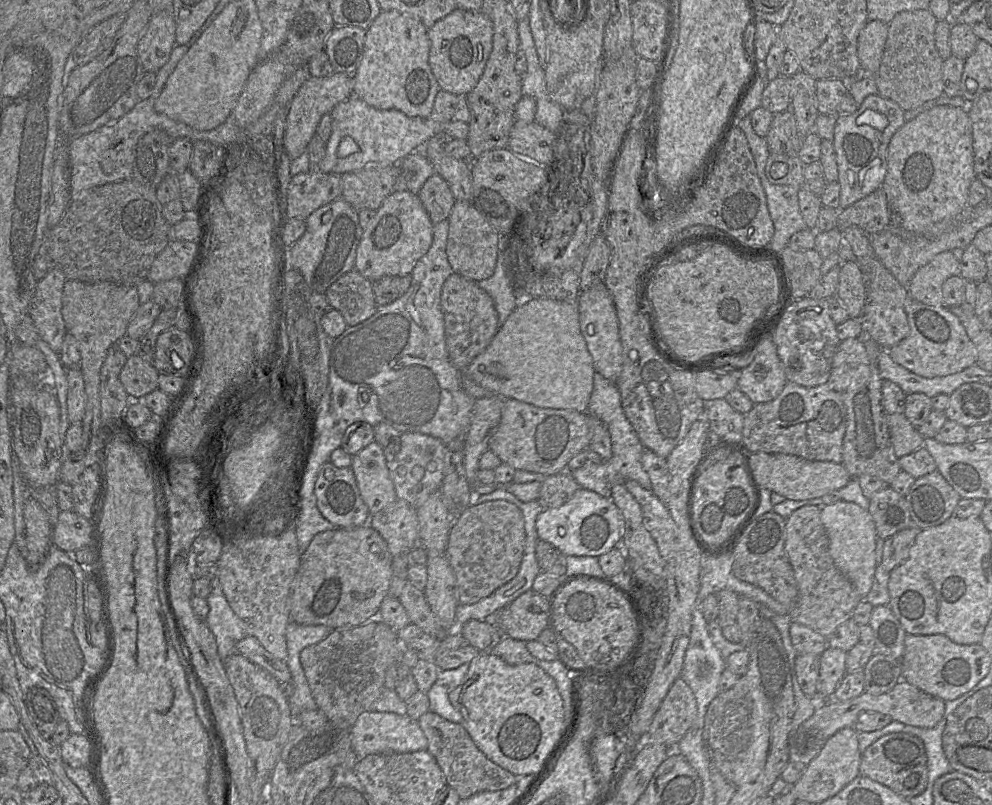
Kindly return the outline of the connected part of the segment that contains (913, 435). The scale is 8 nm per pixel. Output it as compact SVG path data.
M904 413L888 414L888 427L895 455L900 458L924 446L924 438Z

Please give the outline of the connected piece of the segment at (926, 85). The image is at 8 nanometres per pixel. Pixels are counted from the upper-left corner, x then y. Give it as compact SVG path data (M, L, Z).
M917 9L899 12L888 23L882 60L874 81L877 93L896 102L903 111L943 95L944 60L935 44L937 21L929 9Z

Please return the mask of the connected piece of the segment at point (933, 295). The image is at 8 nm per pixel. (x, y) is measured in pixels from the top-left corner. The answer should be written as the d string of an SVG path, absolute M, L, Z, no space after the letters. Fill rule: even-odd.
M944 251L915 273L908 294L927 305L943 305L943 283L952 276L960 276L960 263L952 251Z

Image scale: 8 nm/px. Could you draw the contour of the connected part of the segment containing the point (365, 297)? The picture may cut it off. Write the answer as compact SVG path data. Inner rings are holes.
M353 269L338 278L326 291L329 305L339 311L347 327L369 319L377 310L372 281Z

